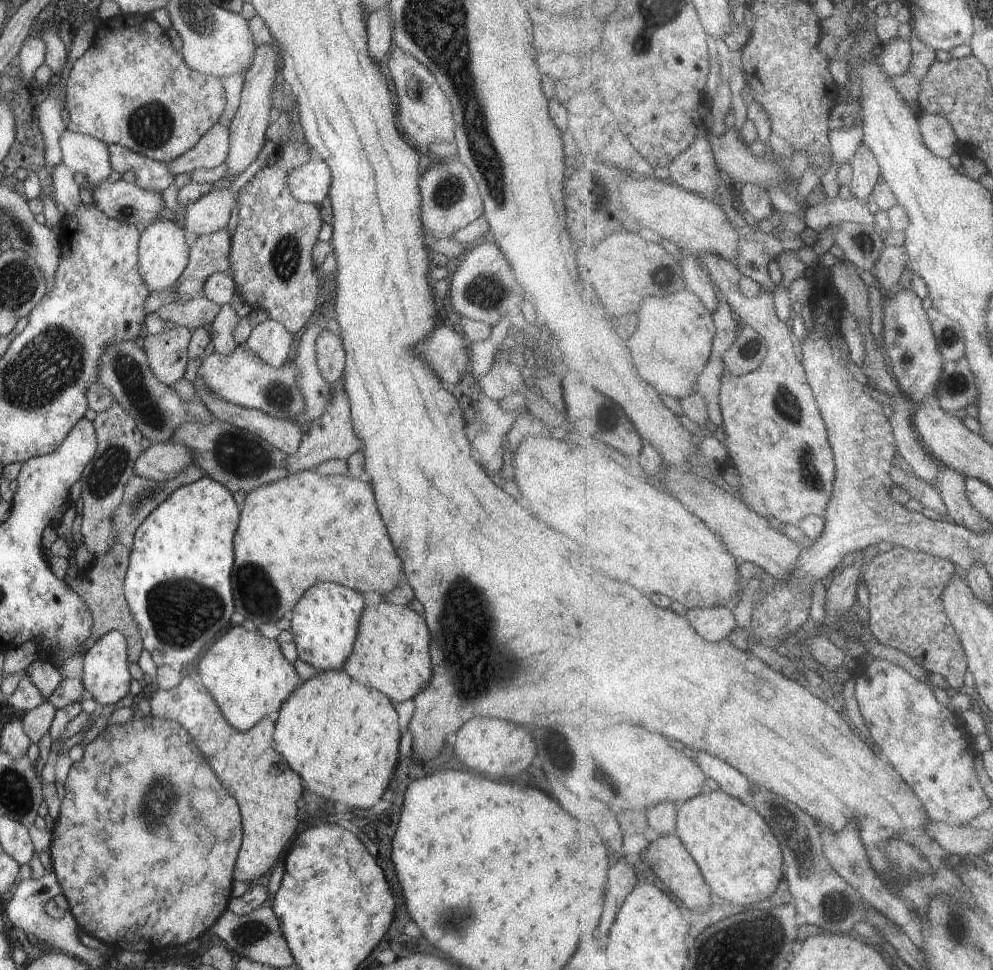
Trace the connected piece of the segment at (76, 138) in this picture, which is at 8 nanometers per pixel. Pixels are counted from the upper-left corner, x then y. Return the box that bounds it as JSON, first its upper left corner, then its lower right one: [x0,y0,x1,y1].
[59,129,112,187]

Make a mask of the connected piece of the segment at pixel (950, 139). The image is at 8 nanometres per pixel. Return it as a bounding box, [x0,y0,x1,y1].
[919,113,958,159]

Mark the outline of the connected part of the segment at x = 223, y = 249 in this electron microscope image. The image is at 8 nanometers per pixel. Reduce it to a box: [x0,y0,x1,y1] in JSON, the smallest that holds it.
[175,226,231,304]

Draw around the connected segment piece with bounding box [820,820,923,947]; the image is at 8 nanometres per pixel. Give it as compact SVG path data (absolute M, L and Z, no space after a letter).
M857 820L849 822L849 826L841 834L833 834L829 830L822 829L820 835L823 839L823 854L827 856L826 860L831 862L833 870L836 870L837 874L845 882L851 884L857 892L860 892L861 896L874 908L877 908L879 912L883 912L887 918L891 918L913 940L913 943L917 947L921 947L923 945L923 936L921 934L918 917L901 899L890 892L888 887L885 886L881 878L877 875L877 872L873 869L867 850L863 848L864 845L861 841L859 822Z

